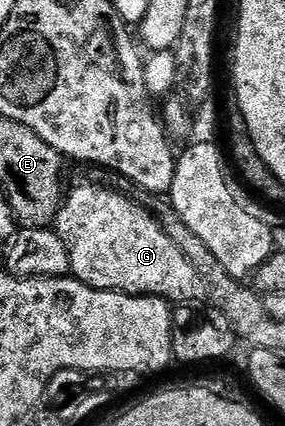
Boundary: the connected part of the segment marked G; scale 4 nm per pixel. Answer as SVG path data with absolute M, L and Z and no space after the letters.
M79 182L72 190L70 187L66 191L63 206L59 209L59 214L55 218L53 229L56 234L61 236L65 248L69 252L71 274L78 278L80 282L84 282L86 286L92 286L98 290L115 290L118 294L135 294L138 298L163 298L172 304L187 304L183 302L195 302L198 298L206 299L208 297L207 285L203 277L197 272L197 268L193 268L193 264L189 264L189 260L183 255L181 248L177 248L177 244L160 226L158 217L144 203L143 206L139 202L134 202L131 198L126 198L123 194L118 194L115 190L110 190L107 186L102 186L99 182Z

